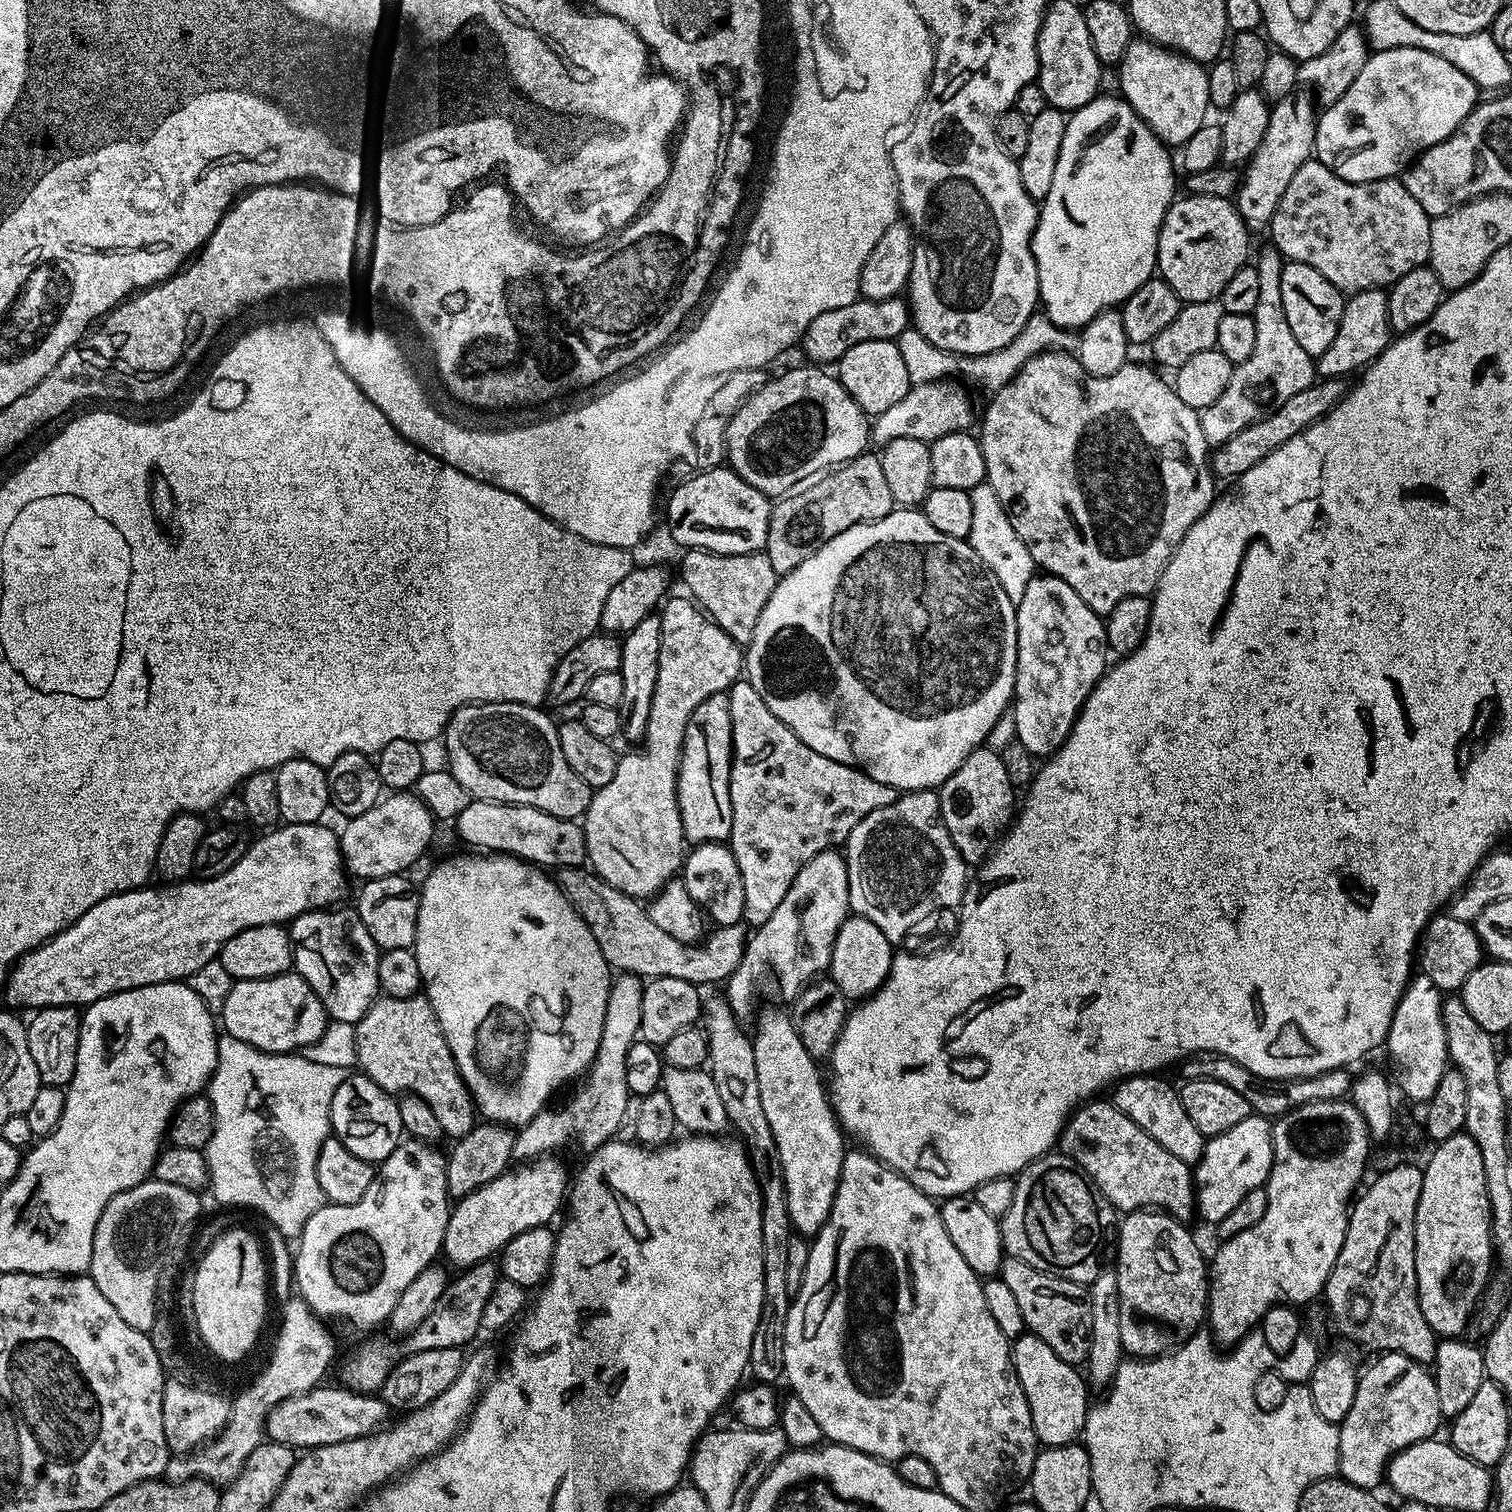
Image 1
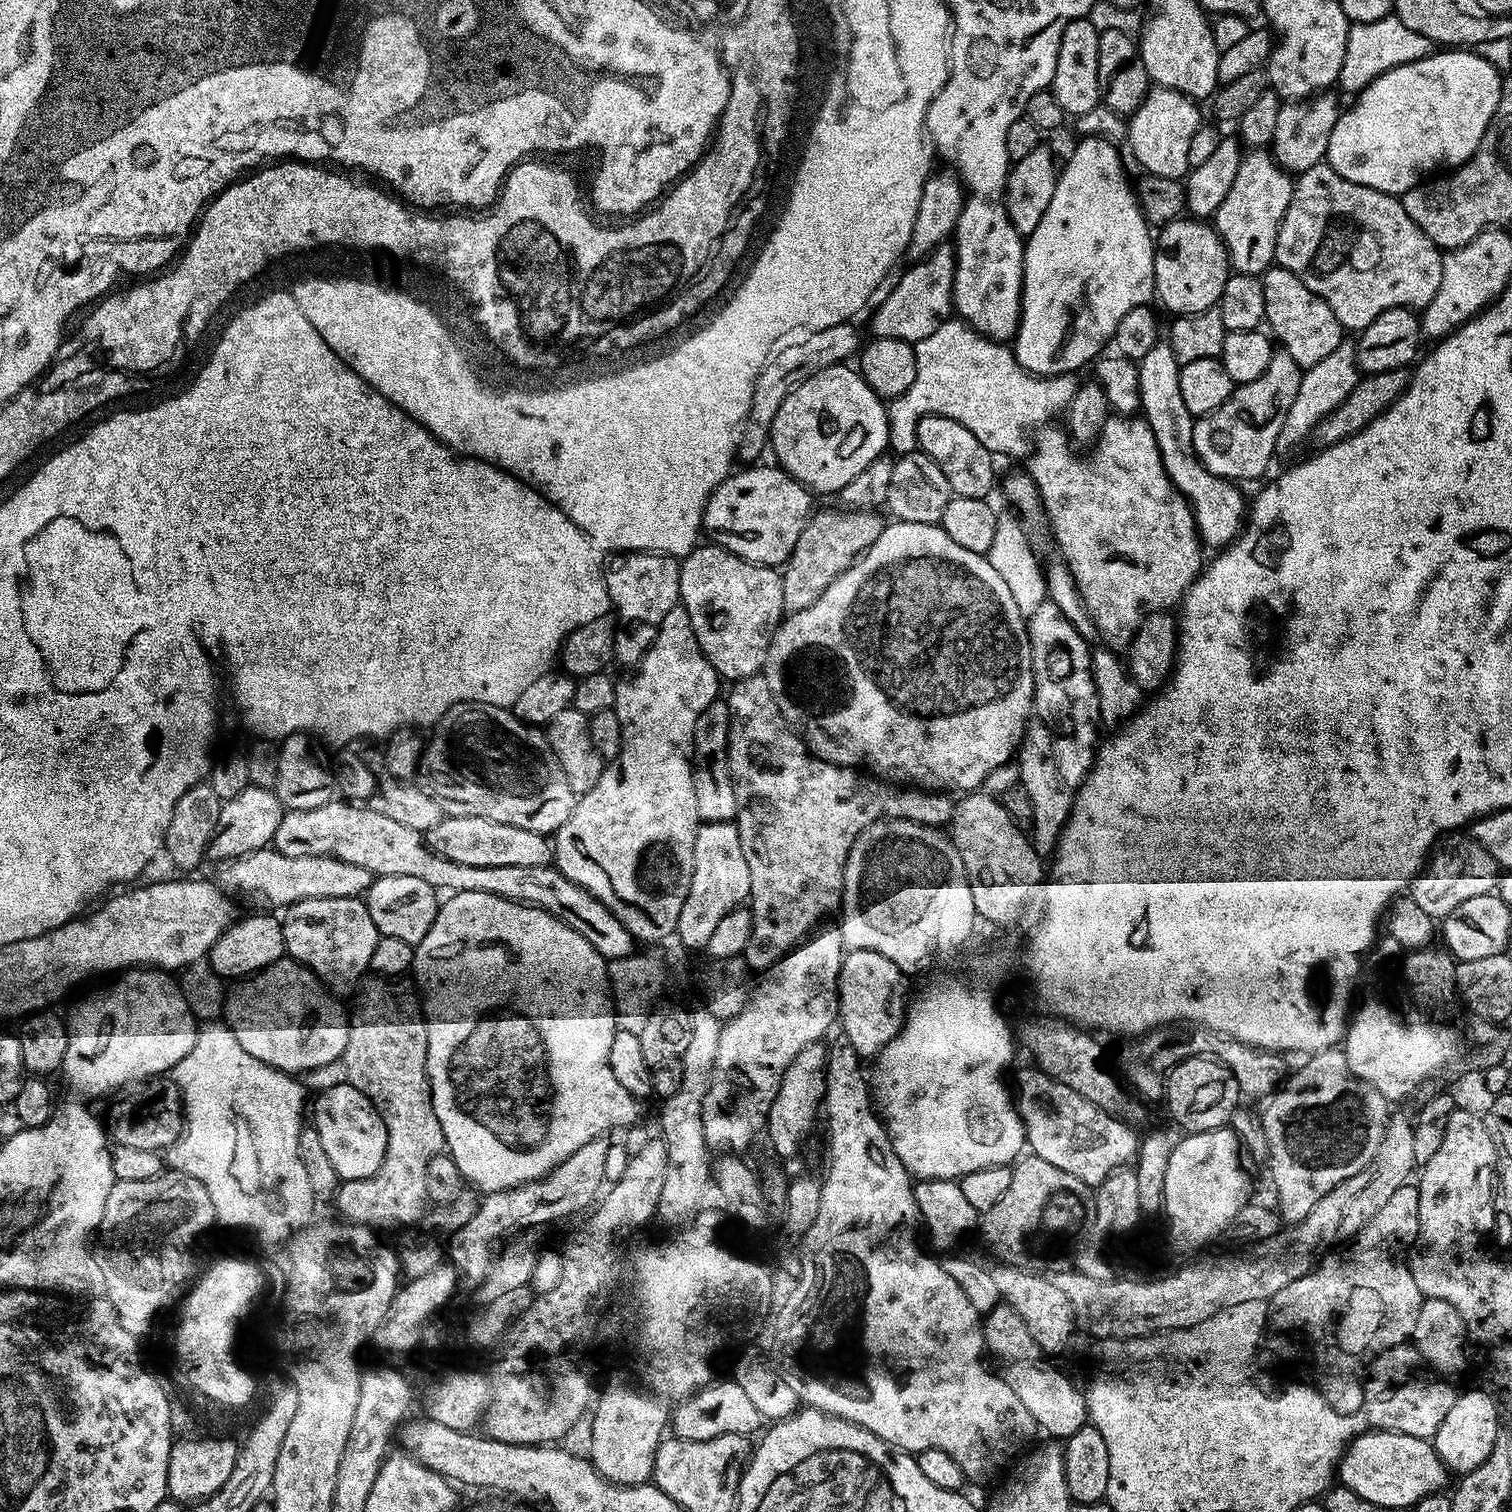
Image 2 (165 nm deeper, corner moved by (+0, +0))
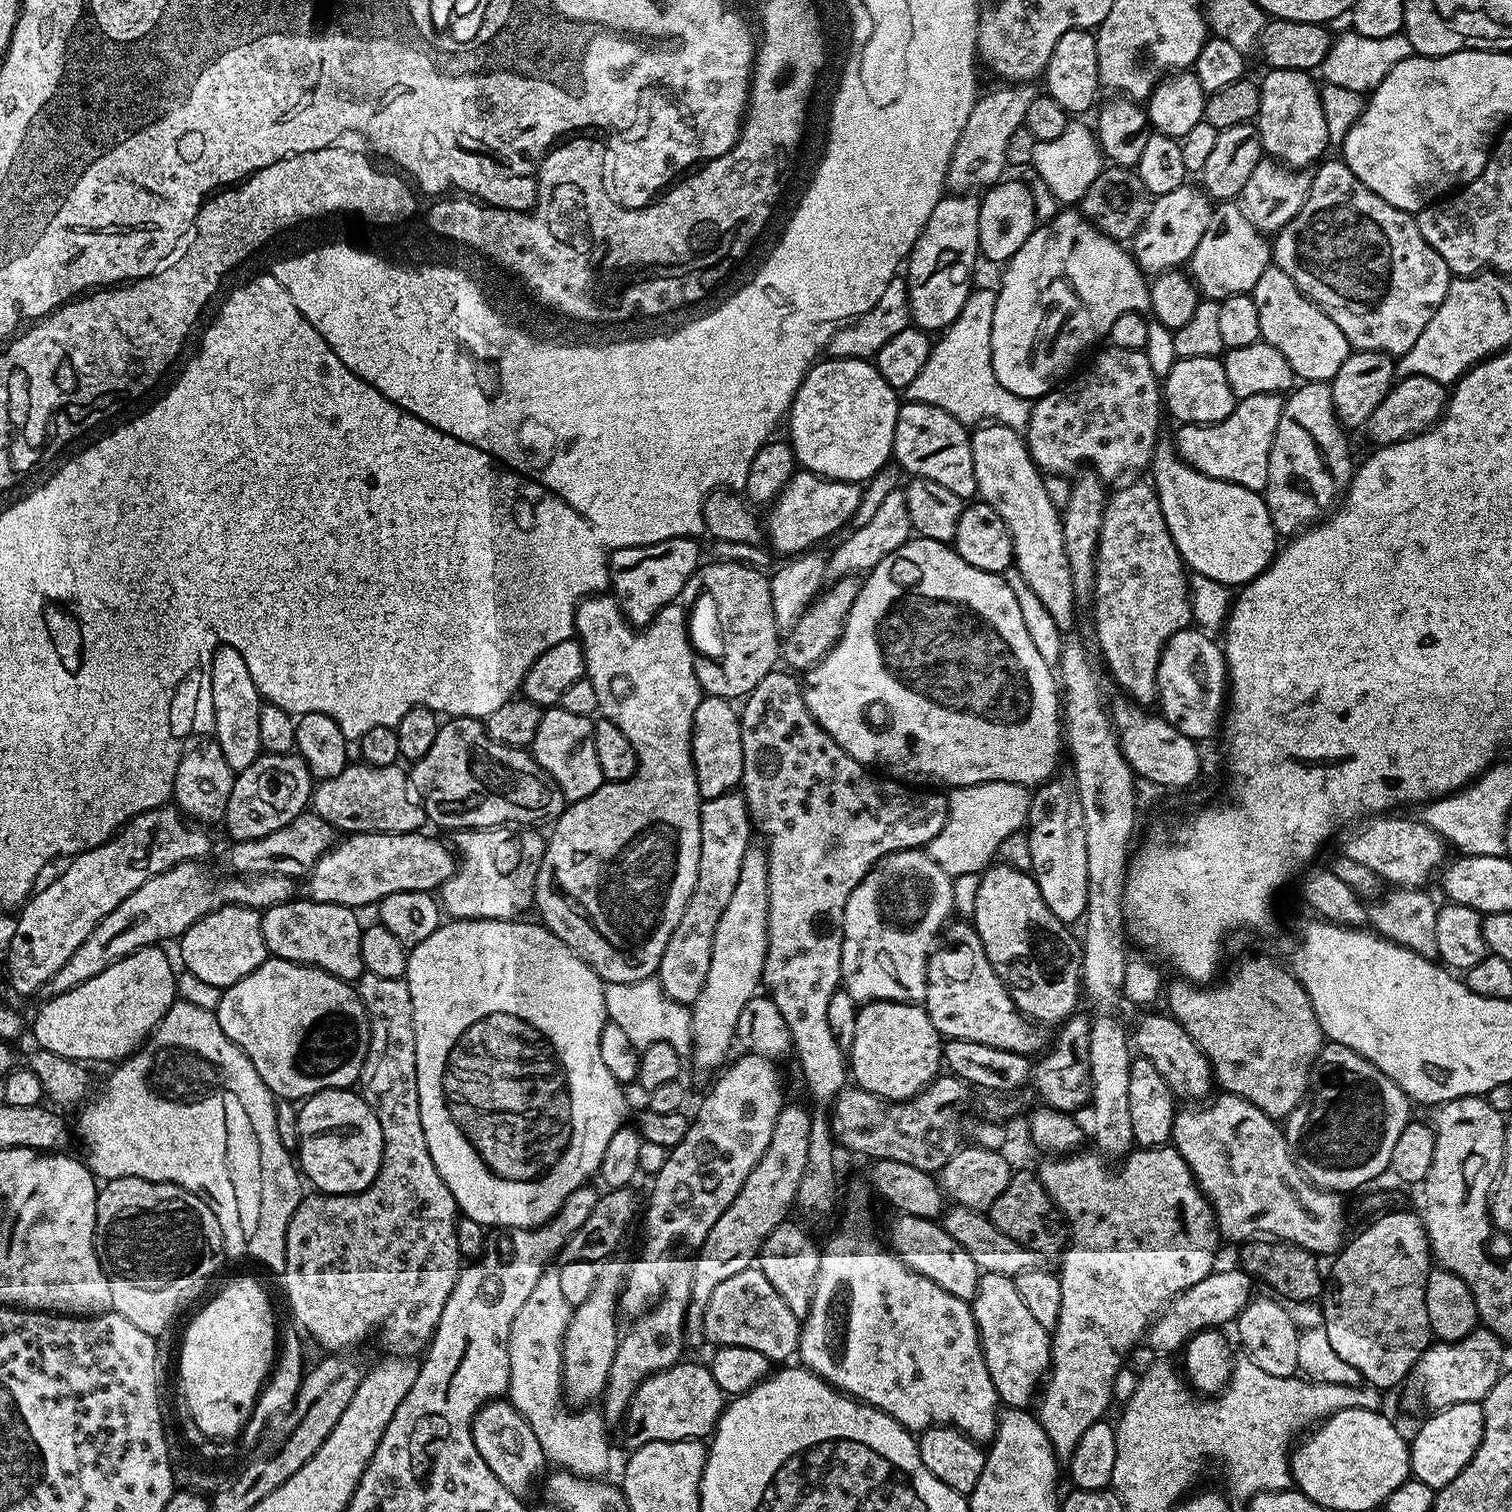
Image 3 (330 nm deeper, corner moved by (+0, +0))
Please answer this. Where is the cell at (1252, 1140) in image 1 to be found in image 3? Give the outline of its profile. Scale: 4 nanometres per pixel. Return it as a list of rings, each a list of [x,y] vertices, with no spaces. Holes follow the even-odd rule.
[[[1161,1146],[1159,1148],[1141,1148],[1123,1157],[1121,1168],[1108,1168],[1109,1161],[1103,1155],[1095,1151],[1077,1151],[1075,1154],[1064,1154],[1059,1158],[1048,1158],[1041,1168],[1038,1168],[1038,1175],[1042,1186],[1047,1190],[1048,1197],[1056,1202],[1061,1217],[1066,1221],[1067,1240],[1066,1247],[1059,1257],[1060,1268],[1058,1275],[1062,1286],[1062,1310],[1058,1313],[1056,1327],[1051,1329],[1050,1339],[1052,1341],[1052,1363],[1050,1365],[1050,1375],[1043,1381],[1042,1391],[1038,1396],[1038,1403],[1034,1411],[1036,1417],[1040,1419],[1042,1430],[1046,1430],[1046,1438],[1050,1438],[1052,1449],[1056,1451],[1057,1457],[1067,1458],[1072,1455],[1074,1446],[1078,1446],[1078,1438],[1086,1434],[1089,1426],[1094,1426],[1094,1422],[1105,1419],[1104,1411],[1108,1408],[1108,1403],[1113,1403],[1114,1378],[1125,1367],[1124,1359],[1132,1352],[1132,1347],[1136,1343],[1145,1339],[1148,1326],[1164,1311],[1164,1307],[1174,1299],[1182,1290],[1194,1286],[1194,1282],[1202,1282],[1217,1267],[1216,1247],[1222,1244],[1220,1230],[1216,1226],[1216,1213],[1212,1211],[1208,1199],[1200,1191],[1196,1180],[1192,1177],[1190,1166],[1181,1158],[1179,1150],[1174,1146]]]

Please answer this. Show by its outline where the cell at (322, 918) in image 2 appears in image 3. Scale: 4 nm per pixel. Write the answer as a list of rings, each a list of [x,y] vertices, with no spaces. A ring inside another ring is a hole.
[[[293,898],[285,904],[263,909],[260,917],[262,938],[275,959],[306,964],[329,972],[340,980],[359,981],[364,975],[362,962],[362,923],[345,904],[318,902],[311,898]]]

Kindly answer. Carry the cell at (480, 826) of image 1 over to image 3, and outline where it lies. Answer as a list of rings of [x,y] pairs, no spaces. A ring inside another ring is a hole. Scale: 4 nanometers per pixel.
[[[427,831],[399,832],[357,832],[348,834],[339,842],[332,845],[306,877],[308,883],[307,895],[318,902],[331,904],[345,904],[353,910],[361,910],[367,904],[379,905],[382,898],[390,894],[403,892],[430,892],[435,893],[440,885],[445,884],[456,872],[458,857],[451,847],[448,848],[440,840],[427,836]]]

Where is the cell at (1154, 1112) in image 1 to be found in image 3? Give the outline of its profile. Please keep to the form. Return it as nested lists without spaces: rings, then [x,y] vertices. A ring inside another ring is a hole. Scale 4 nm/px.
[[[952,922],[943,929],[938,943],[928,955],[928,985],[922,1007],[927,1010],[930,1022],[934,1022],[941,1037],[948,1040],[978,1042],[982,1046],[994,1046],[998,1050],[1010,1050],[1014,1054],[1022,1054],[1026,1057],[1031,1057],[1032,1052],[1040,1054],[1045,1051],[1045,1029],[1029,1020],[1016,1008],[1008,985],[1001,980],[994,966],[986,958],[982,942],[971,923],[955,924]]]

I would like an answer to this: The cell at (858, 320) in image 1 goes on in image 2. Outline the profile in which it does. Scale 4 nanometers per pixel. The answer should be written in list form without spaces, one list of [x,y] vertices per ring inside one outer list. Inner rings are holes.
[[[936,248],[923,262],[909,267],[909,272],[893,286],[892,293],[877,306],[872,316],[872,328],[877,337],[915,342],[933,334],[949,315],[948,303],[951,305],[954,300],[952,282],[956,274],[956,257],[949,248]]]

